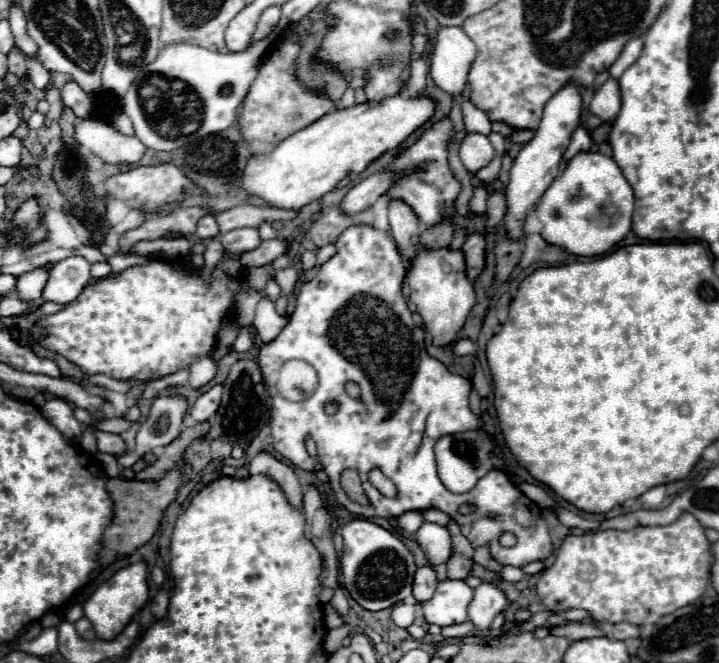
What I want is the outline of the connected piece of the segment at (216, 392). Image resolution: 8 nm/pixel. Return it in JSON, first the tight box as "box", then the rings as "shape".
{"box":[189,385,221,423],"shape":[[[215,385],[195,401],[195,405],[191,407],[191,413],[189,413],[191,419],[197,423],[207,421],[217,411],[219,401],[221,401],[221,385]]]}

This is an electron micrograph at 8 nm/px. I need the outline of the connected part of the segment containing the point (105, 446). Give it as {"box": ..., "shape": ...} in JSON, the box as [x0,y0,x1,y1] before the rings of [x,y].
{"box":[97,431,127,455],"shape":[[[97,431],[97,443],[99,443],[99,451],[101,453],[111,453],[111,455],[127,453],[127,445],[125,445],[123,437],[115,435],[115,433]]]}

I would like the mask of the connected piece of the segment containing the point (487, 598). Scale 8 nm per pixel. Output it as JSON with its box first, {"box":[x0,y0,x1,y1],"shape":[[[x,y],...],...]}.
{"box":[469,583,505,631],"shape":[[[483,583],[475,589],[473,603],[469,605],[469,621],[479,631],[489,631],[493,619],[503,611],[505,595],[493,583]]]}

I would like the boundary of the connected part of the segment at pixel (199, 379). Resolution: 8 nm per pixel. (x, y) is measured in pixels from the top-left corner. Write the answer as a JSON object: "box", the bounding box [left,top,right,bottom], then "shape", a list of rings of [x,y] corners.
{"box":[189,357,217,387],"shape":[[[205,357],[205,359],[199,359],[197,363],[193,363],[189,367],[191,371],[191,377],[189,377],[189,385],[191,387],[201,387],[205,383],[209,383],[213,377],[215,377],[215,371],[217,371],[217,365],[211,357]]]}

